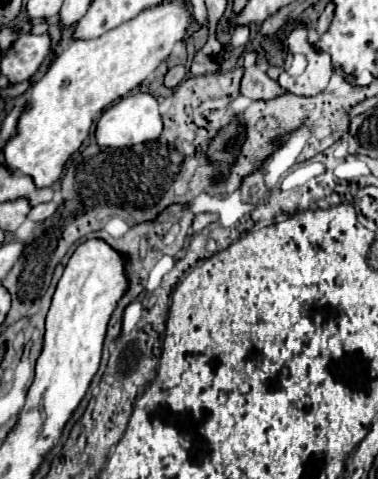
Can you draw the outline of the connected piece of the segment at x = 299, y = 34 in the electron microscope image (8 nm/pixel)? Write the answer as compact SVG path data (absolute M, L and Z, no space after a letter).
M303 25L297 27L297 29L293 29L293 31L287 35L285 43L287 43L289 51L293 51L293 53L303 53L303 55L313 53L313 49L311 49L309 43L307 43L307 31L305 31Z

